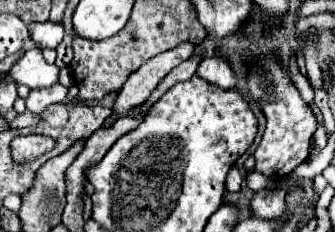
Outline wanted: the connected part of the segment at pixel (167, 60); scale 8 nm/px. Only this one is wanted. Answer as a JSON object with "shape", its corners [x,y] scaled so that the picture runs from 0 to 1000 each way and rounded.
{"shape":[[[543,181],[537,198],[525,198],[501,224],[484,224],[472,250],[454,250],[418,302],[388,319],[382,353],[364,371],[364,388],[340,440],[334,474],[346,483],[346,500],[364,500],[376,474],[430,448],[442,431],[442,414],[454,405],[454,388],[478,362],[478,345],[496,319],[507,319],[513,293],[525,293],[537,267],[567,250],[573,224],[579,224],[579,190]]]}

